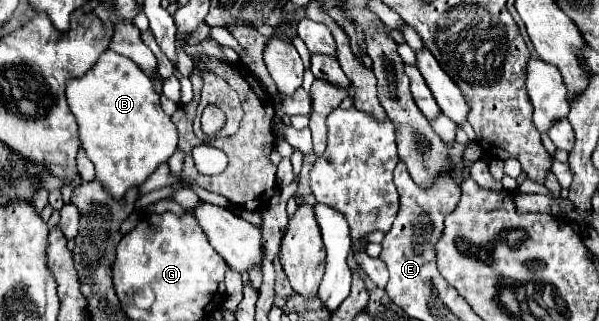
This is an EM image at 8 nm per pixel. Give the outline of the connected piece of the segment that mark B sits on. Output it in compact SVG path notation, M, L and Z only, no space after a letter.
M107 50L97 64L83 76L67 80L67 102L75 114L79 126L79 142L87 158L93 162L97 180L109 190L113 198L121 198L127 188L143 184L161 162L167 162L169 156L177 150L177 130L171 118L161 110L159 96L153 90L151 80L141 72L141 68L113 50Z

